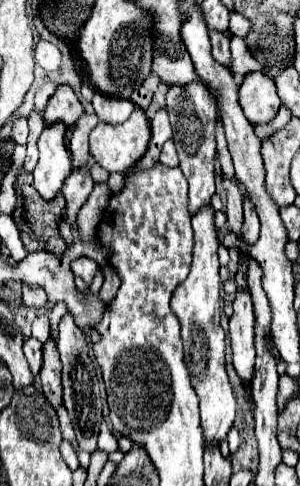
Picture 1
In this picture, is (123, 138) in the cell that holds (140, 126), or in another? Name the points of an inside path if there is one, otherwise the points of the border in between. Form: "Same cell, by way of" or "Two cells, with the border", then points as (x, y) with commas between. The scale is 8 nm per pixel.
Same cell, by way of (131, 133)

